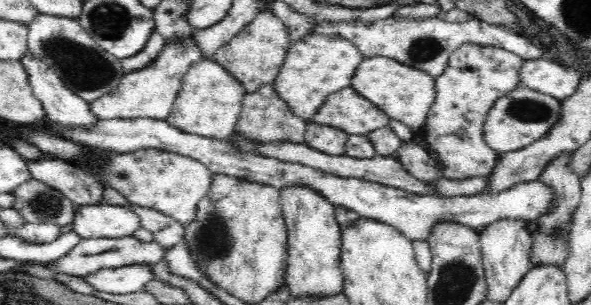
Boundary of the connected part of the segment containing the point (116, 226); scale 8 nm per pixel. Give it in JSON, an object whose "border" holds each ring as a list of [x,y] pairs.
{"border":[[[95,205],[77,207],[73,232],[81,239],[134,237],[140,228],[139,216],[127,206]]]}

